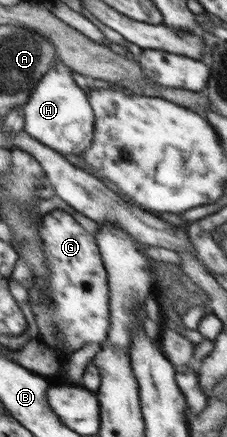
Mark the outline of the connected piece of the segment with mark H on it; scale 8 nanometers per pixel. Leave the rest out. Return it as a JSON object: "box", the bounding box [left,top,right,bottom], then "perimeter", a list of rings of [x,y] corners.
{"box":[23,61,95,157],"perimeter":[[[60,61],[50,66],[32,90],[23,116],[23,130],[58,153],[81,157],[92,143],[95,119],[88,94],[80,89],[72,78],[72,71]]]}

